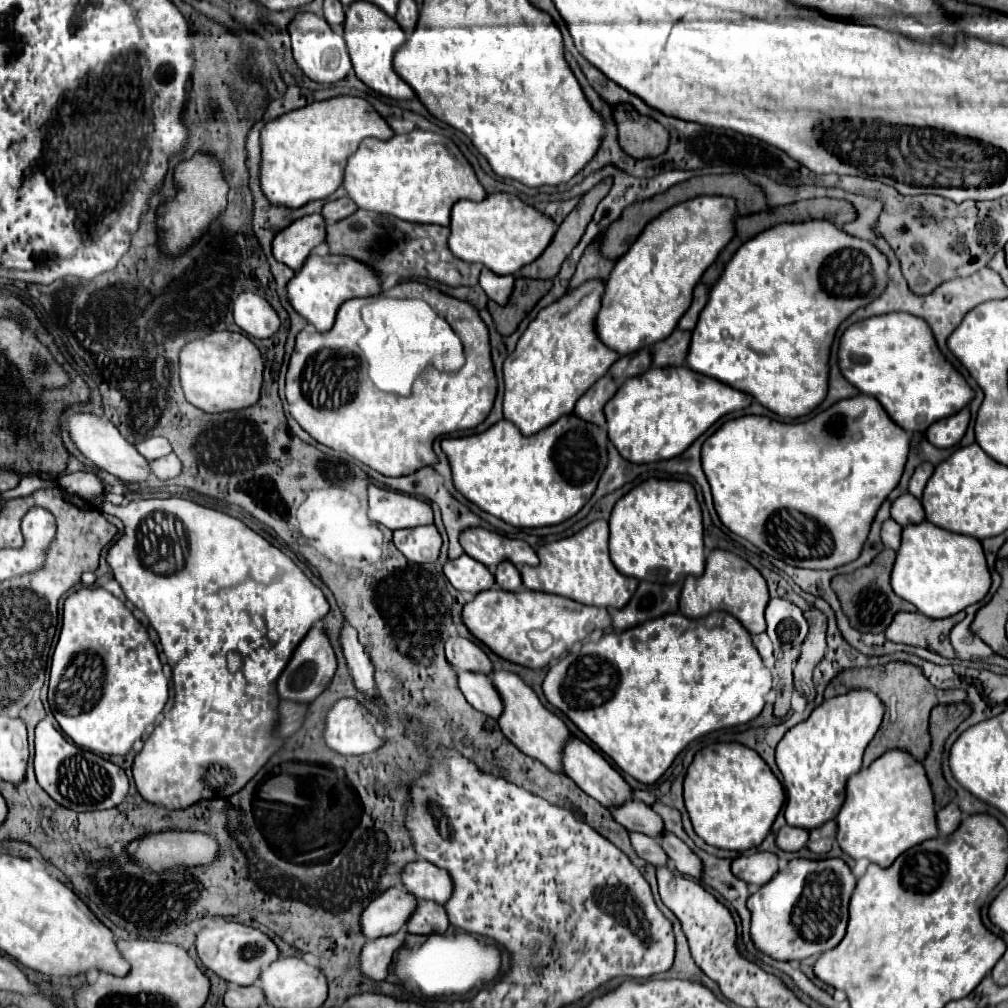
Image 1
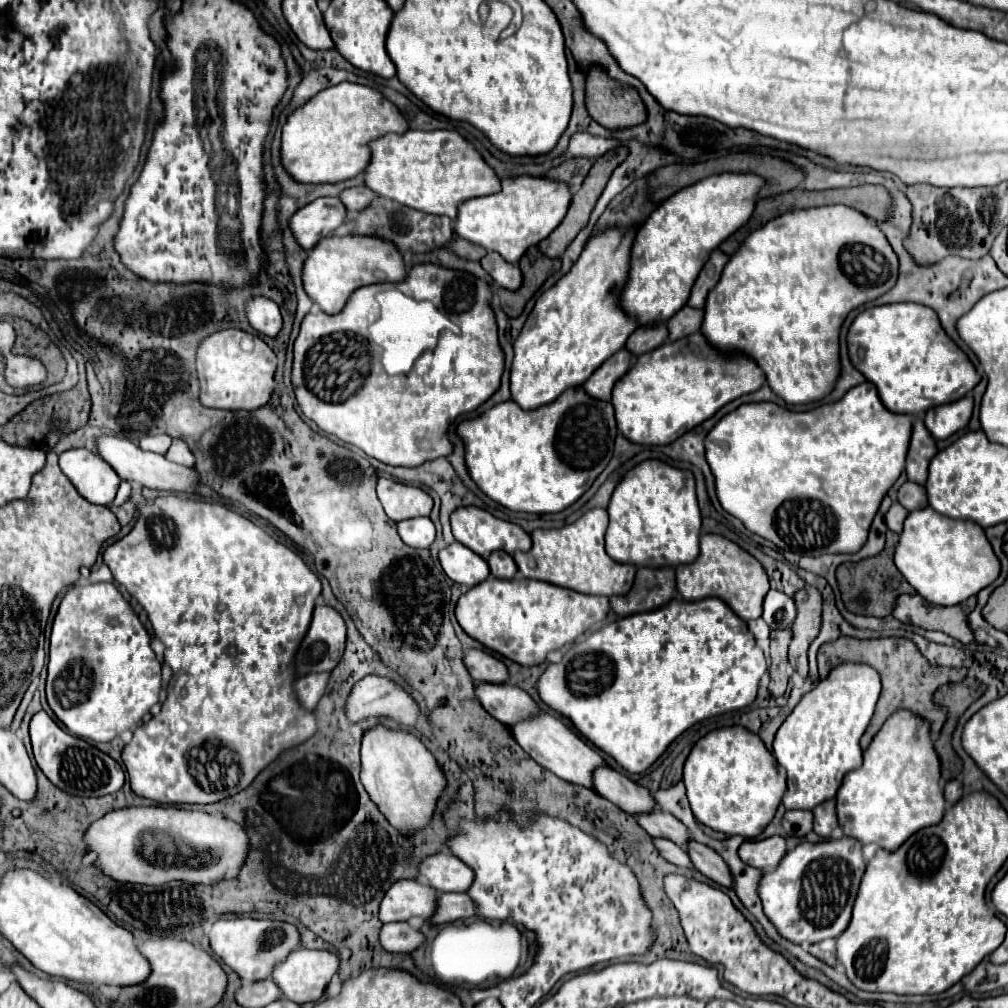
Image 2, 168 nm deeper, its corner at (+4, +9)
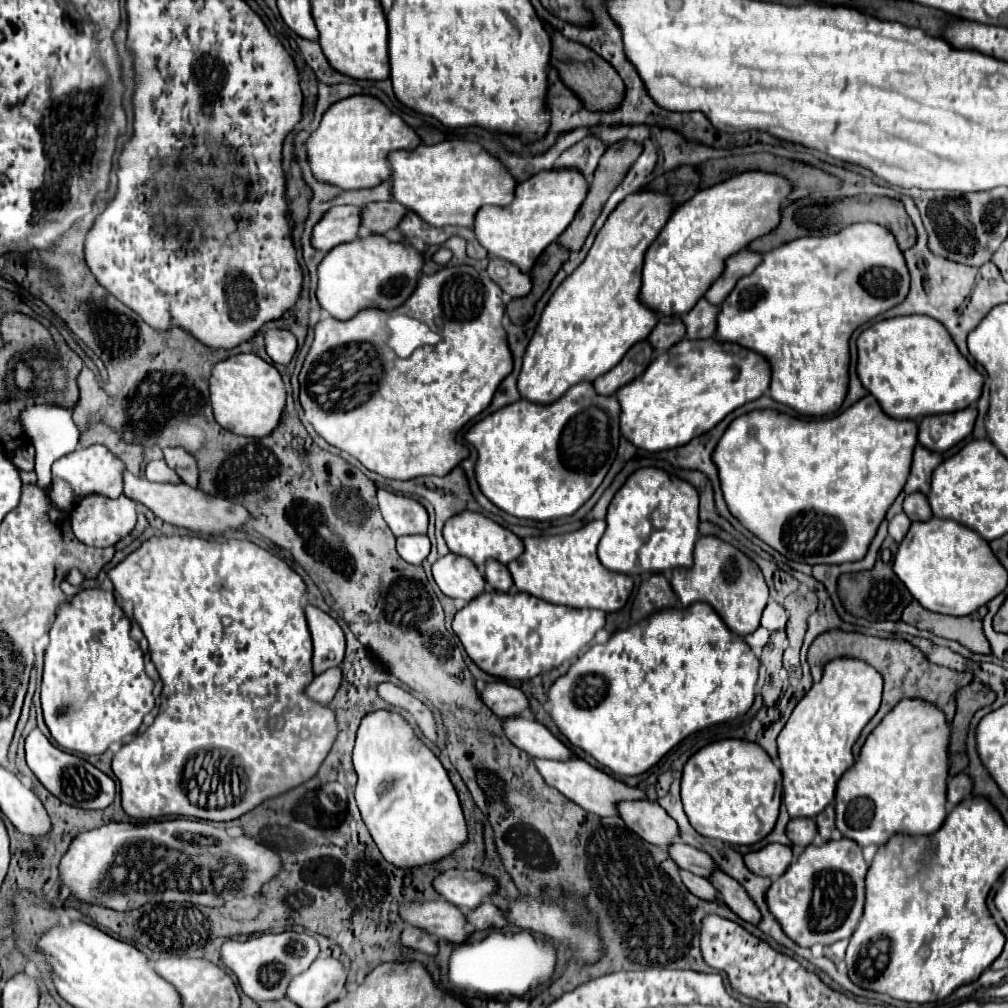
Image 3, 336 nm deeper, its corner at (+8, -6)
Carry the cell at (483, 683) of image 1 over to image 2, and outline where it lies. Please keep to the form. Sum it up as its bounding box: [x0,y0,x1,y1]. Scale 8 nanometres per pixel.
[475,682,539,726]

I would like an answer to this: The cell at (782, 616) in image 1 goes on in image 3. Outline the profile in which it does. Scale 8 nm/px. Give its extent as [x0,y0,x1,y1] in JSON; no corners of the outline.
[761,601,787,631]

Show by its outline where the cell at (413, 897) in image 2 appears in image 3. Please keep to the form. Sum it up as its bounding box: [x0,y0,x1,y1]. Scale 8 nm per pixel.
[401,901,471,943]

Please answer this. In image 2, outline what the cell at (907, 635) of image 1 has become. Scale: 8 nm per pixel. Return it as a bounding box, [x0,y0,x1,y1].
[893,594,973,644]

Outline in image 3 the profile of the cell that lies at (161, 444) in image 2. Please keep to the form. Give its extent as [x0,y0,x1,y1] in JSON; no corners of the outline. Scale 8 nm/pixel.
[145,461,181,483]

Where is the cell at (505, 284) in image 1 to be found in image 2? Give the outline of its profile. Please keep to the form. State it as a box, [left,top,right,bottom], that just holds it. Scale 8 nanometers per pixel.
[481,252,523,290]

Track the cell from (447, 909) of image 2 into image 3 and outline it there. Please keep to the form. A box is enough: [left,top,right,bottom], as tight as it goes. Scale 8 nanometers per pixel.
[467,903,507,929]

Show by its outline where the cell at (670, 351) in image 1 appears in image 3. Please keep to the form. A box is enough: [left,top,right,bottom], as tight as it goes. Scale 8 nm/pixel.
[683,297,719,339]

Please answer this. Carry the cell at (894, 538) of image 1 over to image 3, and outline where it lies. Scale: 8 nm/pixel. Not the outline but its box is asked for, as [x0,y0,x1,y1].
[889,513,911,543]

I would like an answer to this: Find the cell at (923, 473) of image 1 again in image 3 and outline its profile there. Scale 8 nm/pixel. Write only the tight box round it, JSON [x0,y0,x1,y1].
[905,445,943,493]

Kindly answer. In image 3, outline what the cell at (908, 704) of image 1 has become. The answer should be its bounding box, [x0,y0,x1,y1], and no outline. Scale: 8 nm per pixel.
[807,629,973,757]

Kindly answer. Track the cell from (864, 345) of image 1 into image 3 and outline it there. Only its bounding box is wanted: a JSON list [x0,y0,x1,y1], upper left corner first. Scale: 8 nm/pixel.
[857,315,983,419]

